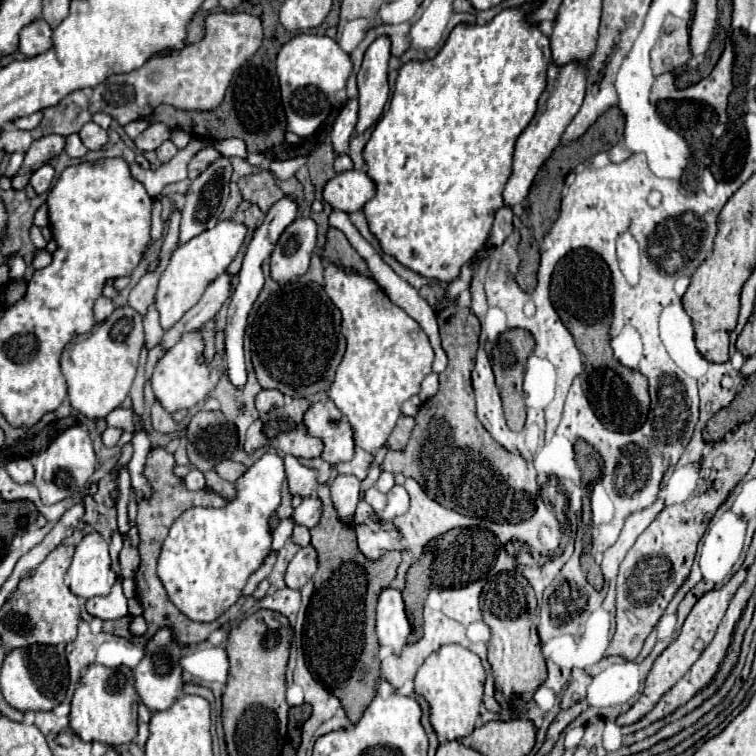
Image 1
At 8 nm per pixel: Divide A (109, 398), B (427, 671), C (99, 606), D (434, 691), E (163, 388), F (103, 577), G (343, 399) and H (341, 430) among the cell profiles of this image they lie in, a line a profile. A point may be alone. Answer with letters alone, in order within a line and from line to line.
A
B D
C
E
F
G
H

